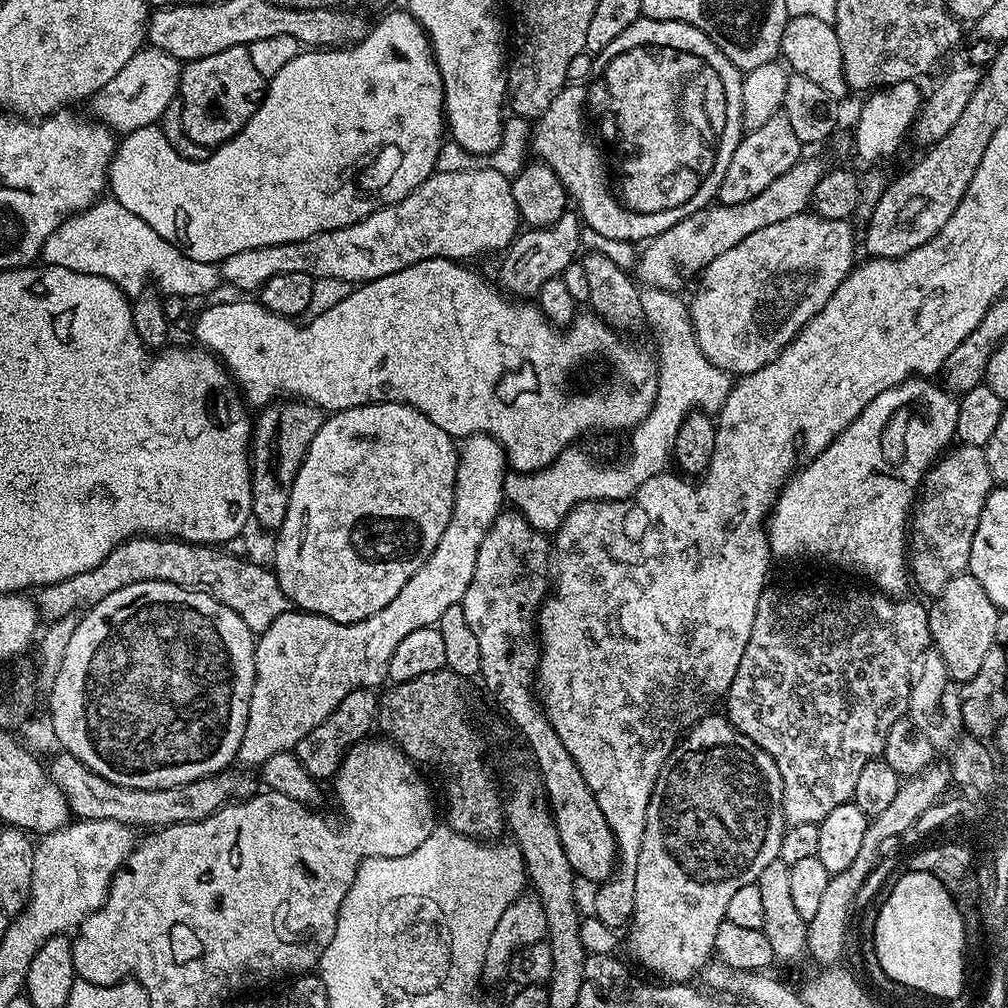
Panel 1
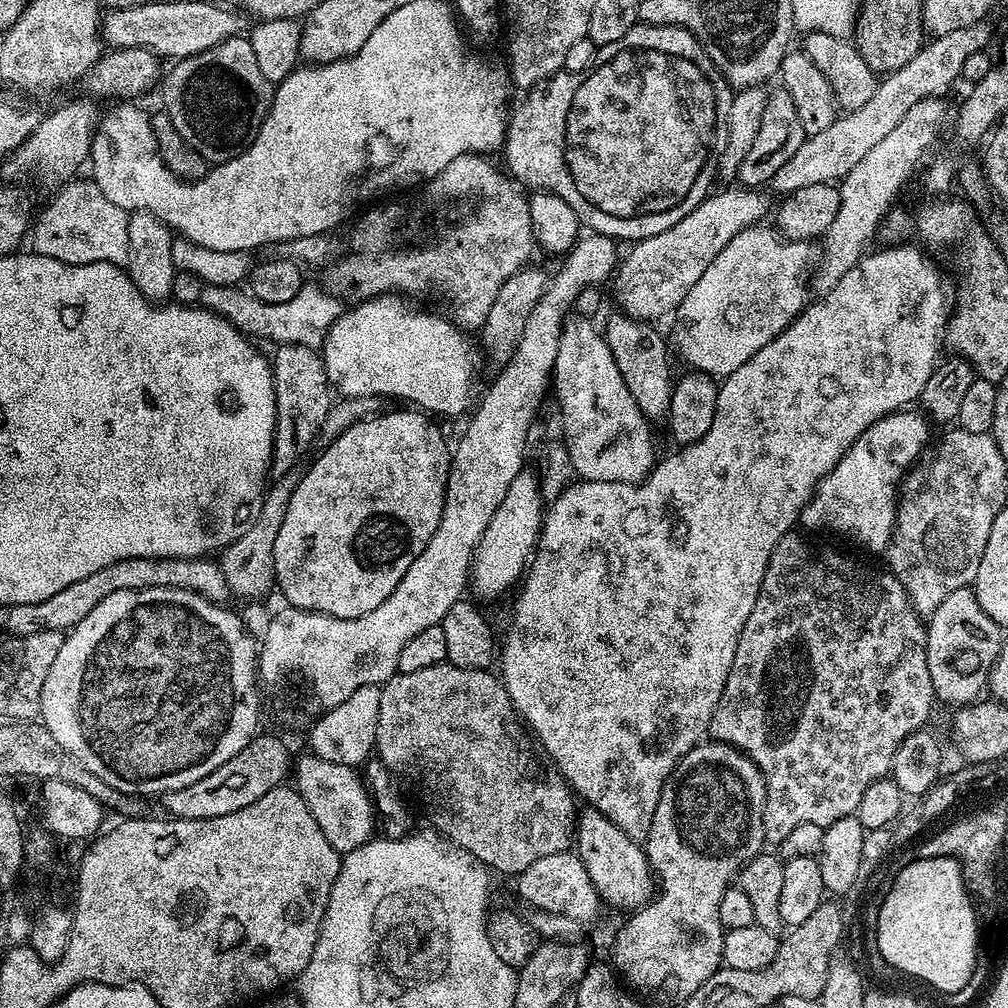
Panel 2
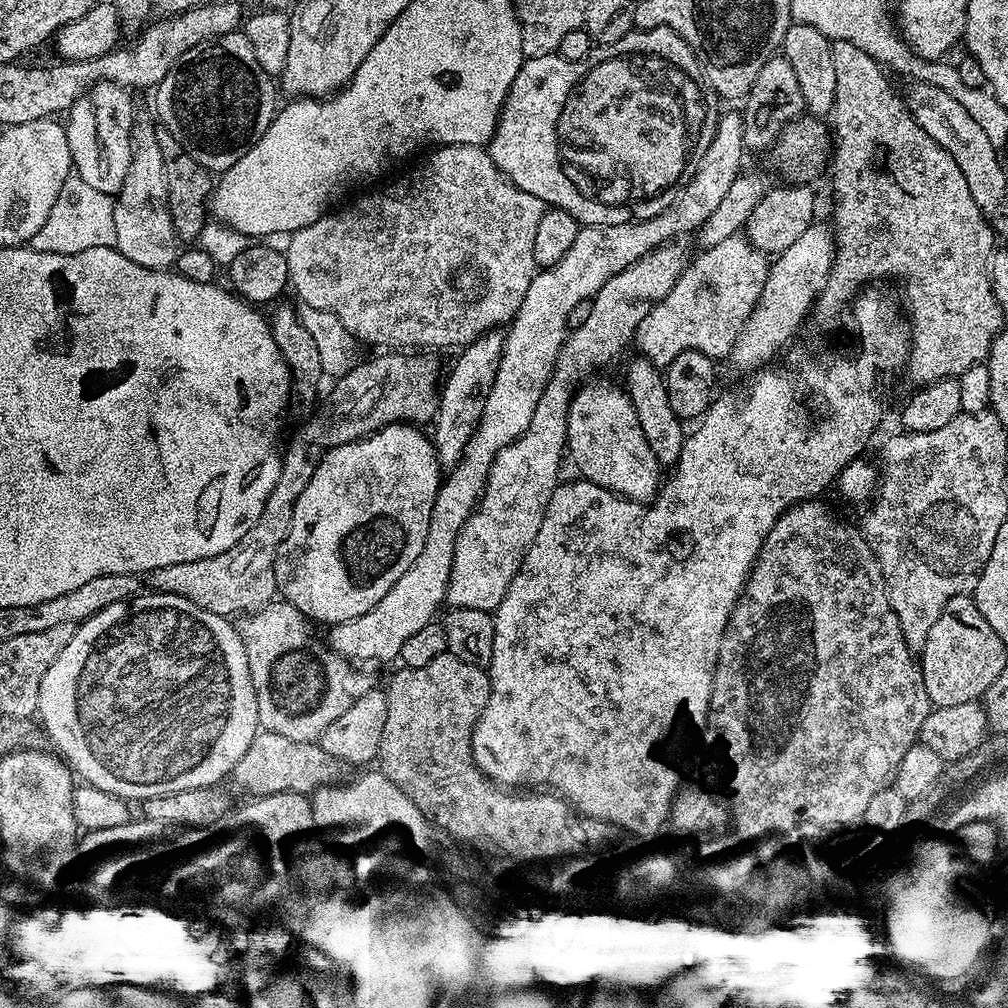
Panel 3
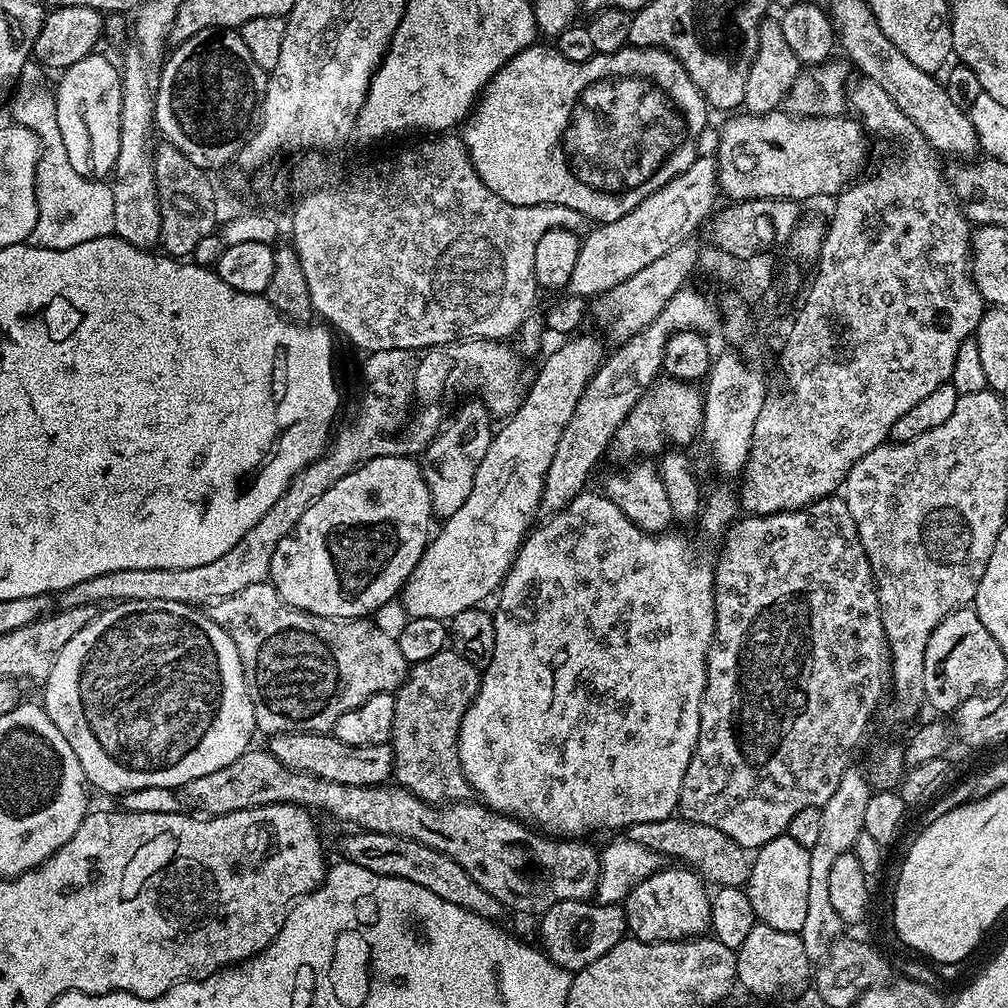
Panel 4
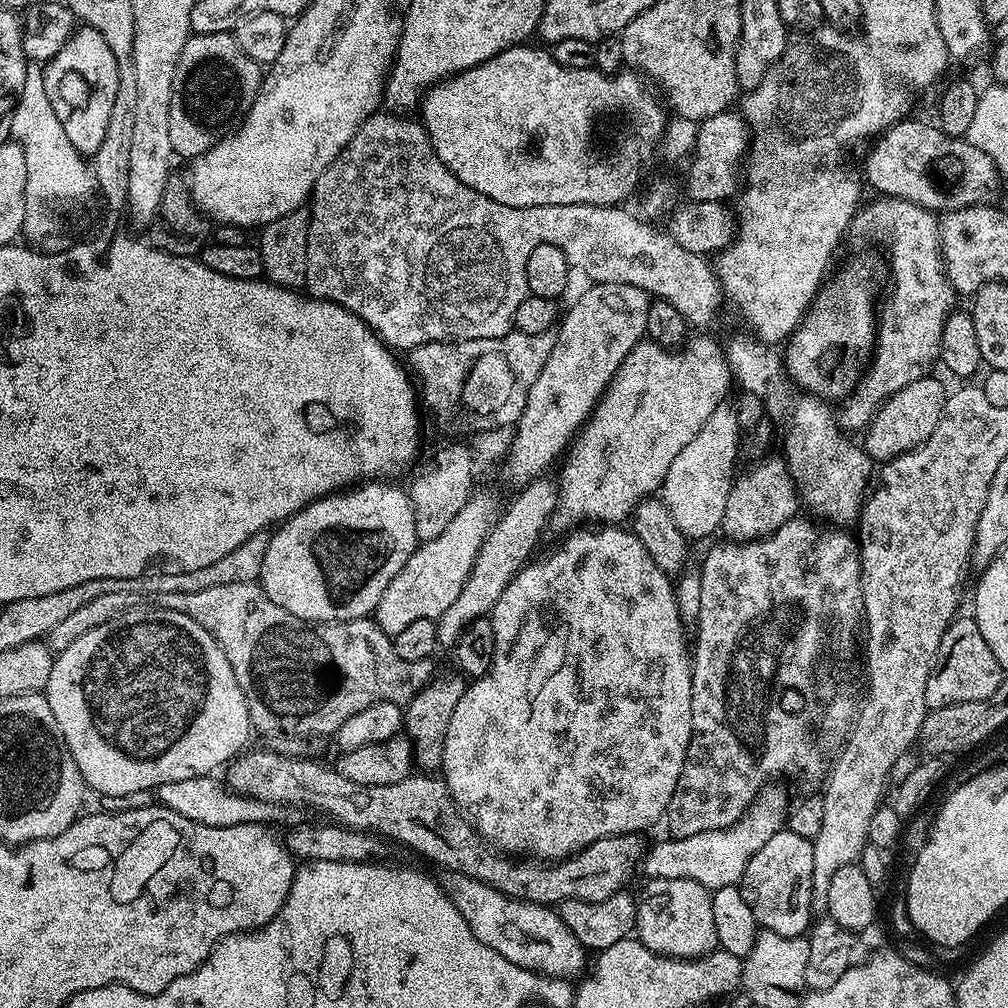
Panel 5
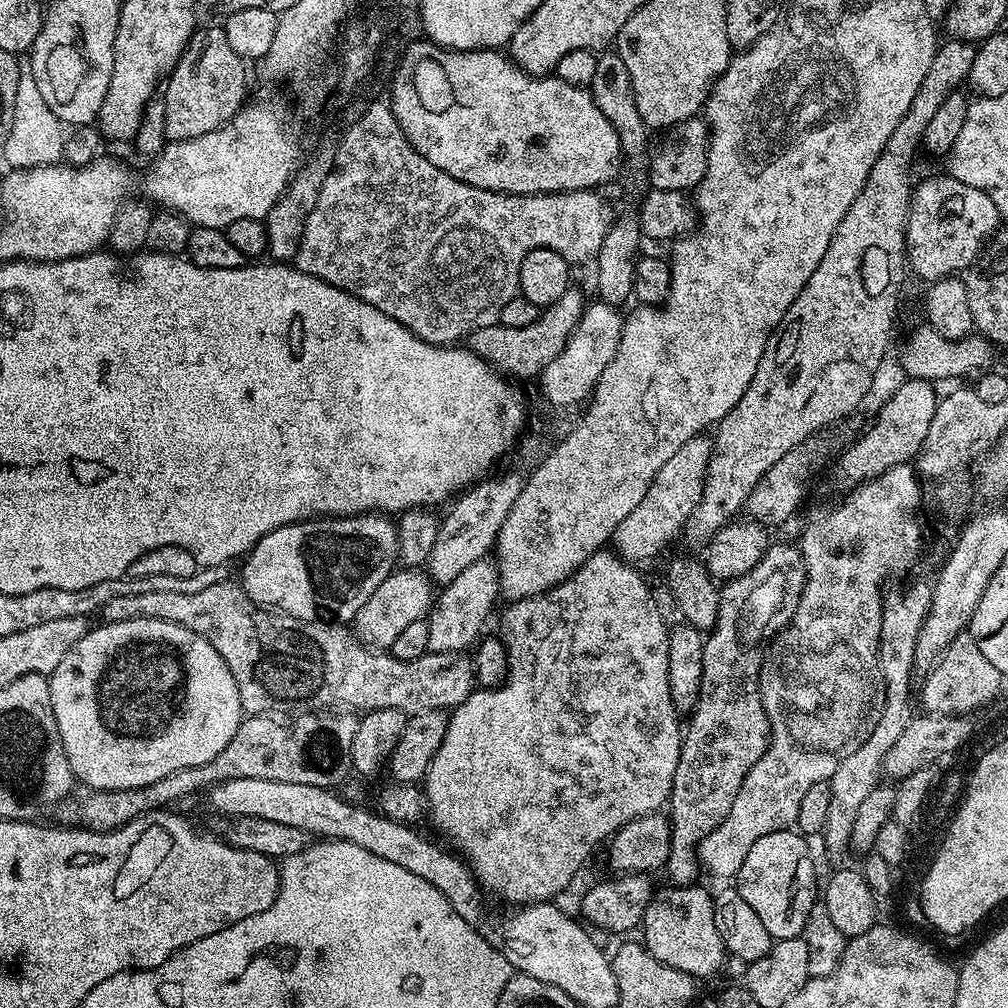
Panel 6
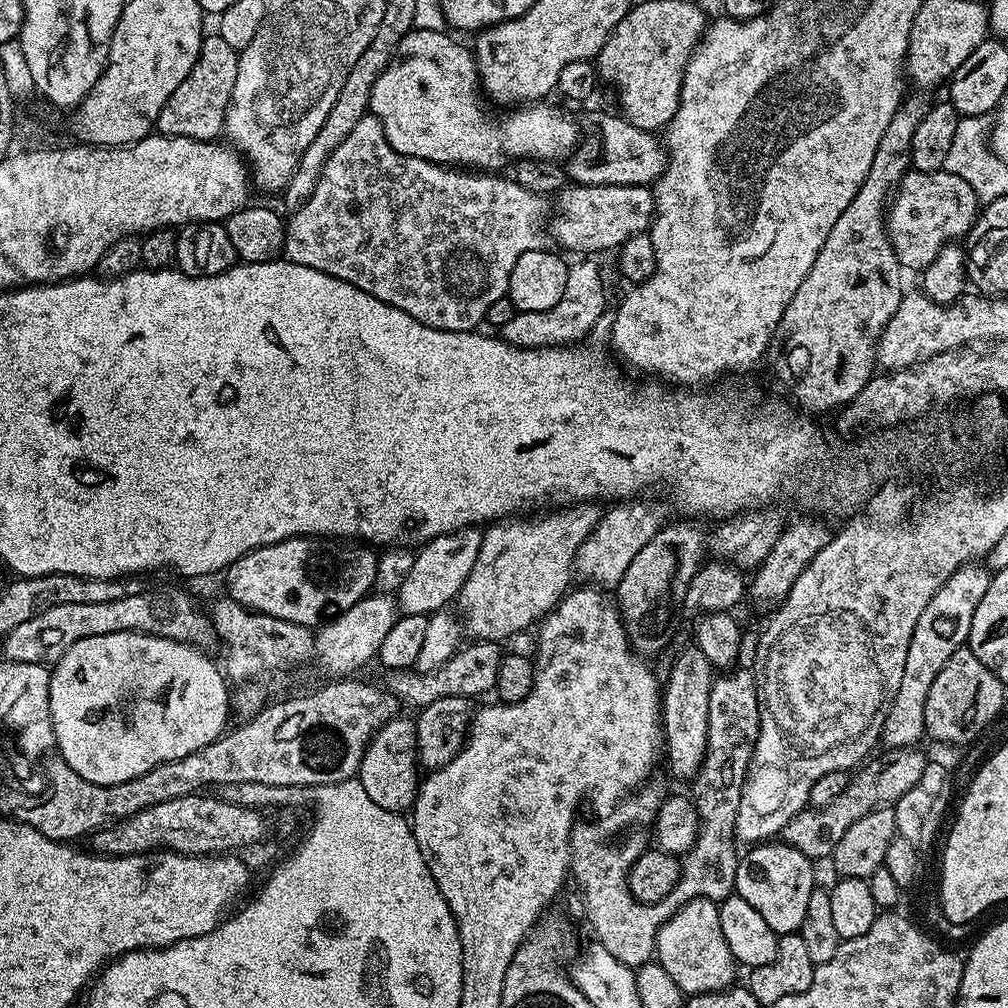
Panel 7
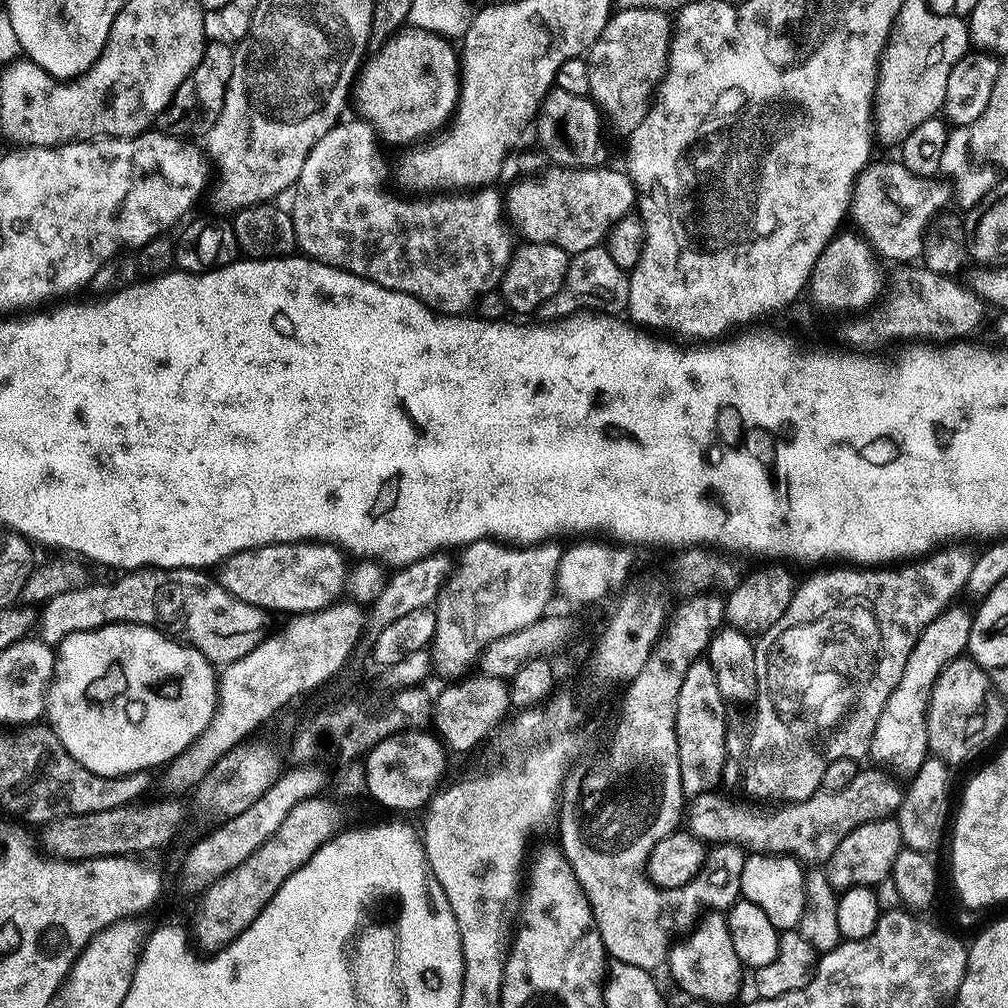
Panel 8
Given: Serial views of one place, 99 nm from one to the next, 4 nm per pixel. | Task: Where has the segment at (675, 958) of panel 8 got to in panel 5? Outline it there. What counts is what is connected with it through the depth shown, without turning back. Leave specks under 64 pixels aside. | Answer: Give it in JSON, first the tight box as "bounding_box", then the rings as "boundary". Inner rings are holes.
{"bounding_box":[635,880,717,960],"boundary":[[[648,880],[645,885],[645,888],[638,892],[636,901],[635,939],[658,954],[673,956],[679,960],[697,960],[708,952],[717,951],[714,906],[709,889],[693,880]]]}

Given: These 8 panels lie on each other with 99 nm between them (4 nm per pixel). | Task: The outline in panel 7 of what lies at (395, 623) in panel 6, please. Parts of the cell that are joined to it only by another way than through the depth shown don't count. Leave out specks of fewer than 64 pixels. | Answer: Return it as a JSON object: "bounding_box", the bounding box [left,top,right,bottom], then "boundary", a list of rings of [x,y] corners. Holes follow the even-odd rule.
{"bounding_box":[314,594,398,678],"boundary":[[[369,594],[363,596],[357,604],[350,606],[341,616],[327,621],[315,633],[314,640],[317,645],[324,644],[324,660],[328,663],[329,677],[344,678],[349,674],[356,674],[363,664],[377,659],[382,642],[390,628],[398,619],[398,604],[391,595]]]}

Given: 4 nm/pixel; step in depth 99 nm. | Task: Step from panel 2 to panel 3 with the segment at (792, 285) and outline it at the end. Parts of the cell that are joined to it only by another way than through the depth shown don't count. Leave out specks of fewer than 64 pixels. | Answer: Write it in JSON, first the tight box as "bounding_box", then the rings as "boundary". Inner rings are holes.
{"bounding_box":[634,234,769,370],"boundary":[[[740,234],[725,238],[718,246],[697,251],[670,294],[638,322],[634,344],[640,347],[639,355],[661,370],[686,350],[723,361],[731,354],[738,334],[742,334],[742,326],[762,294],[762,286],[766,286],[769,267],[769,257]]]}

